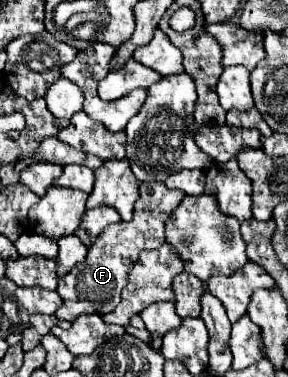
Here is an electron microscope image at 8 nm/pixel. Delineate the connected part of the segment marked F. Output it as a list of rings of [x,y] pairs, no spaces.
[[[142,182],[140,184],[140,200],[134,208],[134,218],[130,222],[118,222],[108,226],[98,240],[88,248],[88,256],[84,262],[74,266],[70,274],[58,278],[58,294],[64,304],[56,310],[58,320],[70,320],[82,314],[106,314],[114,310],[120,302],[120,294],[128,282],[128,270],[138,262],[144,250],[154,250],[166,240],[166,218],[184,198],[182,190],[170,190],[164,182]]]

